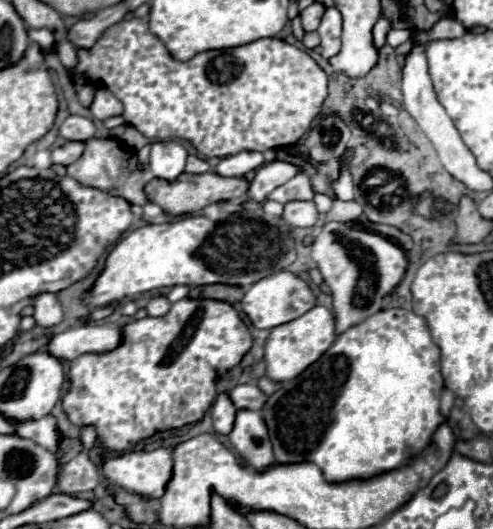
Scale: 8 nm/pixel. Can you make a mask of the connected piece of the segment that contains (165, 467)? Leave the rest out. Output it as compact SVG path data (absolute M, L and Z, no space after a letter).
M169 447L127 451L115 457L103 457L101 461L101 471L109 481L147 497L161 497L165 483L171 479L173 461Z

